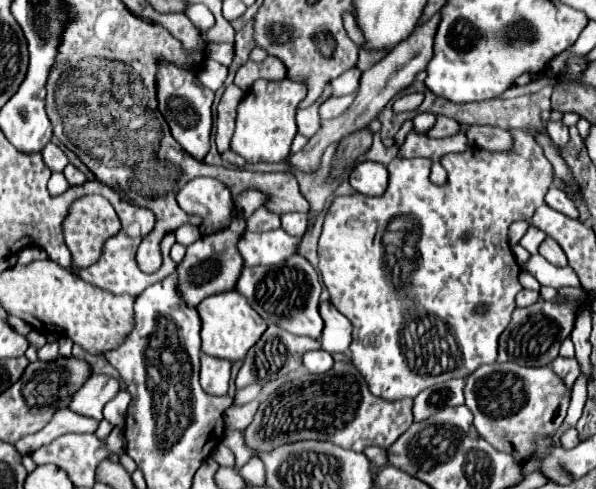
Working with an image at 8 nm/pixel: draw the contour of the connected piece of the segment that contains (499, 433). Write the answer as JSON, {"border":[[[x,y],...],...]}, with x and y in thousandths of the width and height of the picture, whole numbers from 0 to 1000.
{"border":[[[829,740],[805,748],[782,773],[779,814],[795,847],[802,888],[832,920],[856,928],[869,949],[886,941],[906,896],[930,888],[950,855],[960,802],[923,748],[872,748],[866,740]]]}

